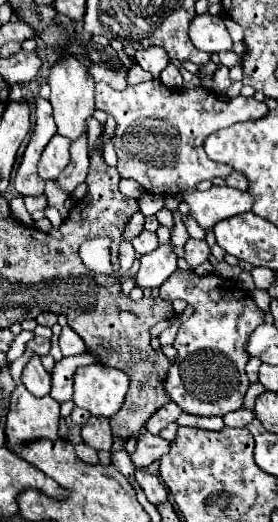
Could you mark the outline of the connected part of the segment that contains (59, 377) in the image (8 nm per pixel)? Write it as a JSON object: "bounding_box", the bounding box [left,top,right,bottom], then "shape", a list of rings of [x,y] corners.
{"bounding_box":[50,354,96,402],"shape":[[[78,354],[78,356],[68,356],[62,358],[54,364],[52,370],[52,390],[50,396],[56,398],[58,402],[66,402],[72,398],[74,392],[74,372],[78,366],[86,366],[96,362],[96,356],[92,354]]]}

